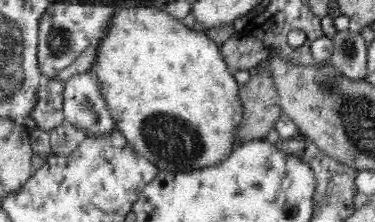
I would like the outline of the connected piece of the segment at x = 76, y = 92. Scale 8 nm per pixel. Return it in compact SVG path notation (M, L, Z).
M85 72L64 83L62 111L64 120L83 129L86 135L103 135L116 129L106 102L100 96L98 80Z

